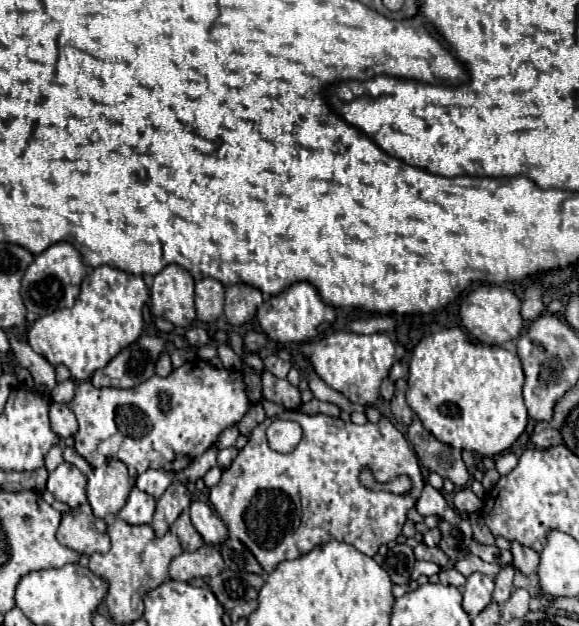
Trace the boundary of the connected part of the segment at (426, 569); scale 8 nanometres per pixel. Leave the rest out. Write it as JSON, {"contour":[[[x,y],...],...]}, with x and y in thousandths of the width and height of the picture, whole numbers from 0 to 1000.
{"contour":[[[718,896],[713,904],[713,911],[710,911],[708,927],[720,928],[720,925],[729,919],[743,922],[750,917],[756,917],[758,912],[760,906],[750,898]]]}

